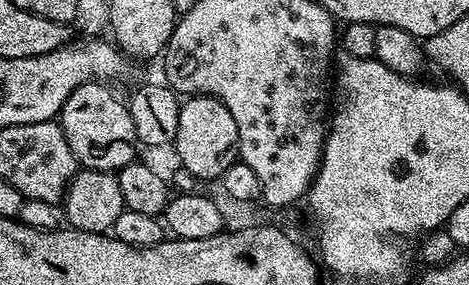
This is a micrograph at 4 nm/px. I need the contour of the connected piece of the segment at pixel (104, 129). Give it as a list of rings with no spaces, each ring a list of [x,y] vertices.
[[[94,80],[76,88],[60,108],[58,124],[66,135],[66,143],[70,143],[70,151],[83,168],[111,173],[137,160],[138,142],[127,104],[120,102],[104,85],[107,84]]]

